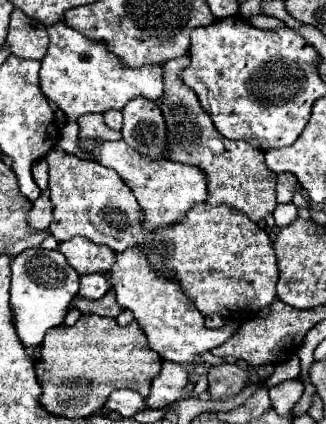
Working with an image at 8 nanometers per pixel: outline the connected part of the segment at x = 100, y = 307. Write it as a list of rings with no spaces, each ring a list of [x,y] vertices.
[[[112,290],[100,300],[86,300],[82,296],[76,296],[72,300],[72,308],[78,308],[82,314],[98,314],[98,316],[112,316],[112,318],[116,318],[122,312],[120,304],[116,304],[116,296]]]

